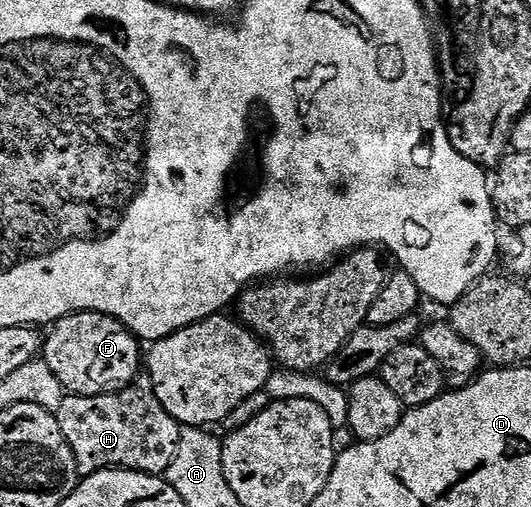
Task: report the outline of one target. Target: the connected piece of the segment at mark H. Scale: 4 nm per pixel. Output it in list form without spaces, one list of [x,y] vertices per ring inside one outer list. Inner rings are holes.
[[[129,385],[105,395],[65,394],[61,407],[54,414],[62,429],[62,437],[66,437],[74,453],[81,476],[109,469],[141,471],[147,475],[163,476],[178,453],[181,425],[163,408],[151,390],[143,391],[140,385]]]

